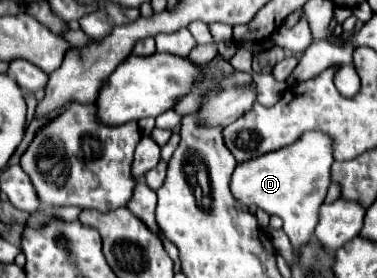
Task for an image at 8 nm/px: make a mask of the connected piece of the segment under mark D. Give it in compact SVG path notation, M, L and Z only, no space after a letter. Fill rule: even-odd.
M309 131L297 139L297 143L273 151L269 155L261 155L257 159L239 163L233 179L231 191L237 195L237 201L243 205L257 205L269 215L277 215L283 219L283 231L289 235L295 249L303 247L313 229L317 227L319 207L325 201L327 189L331 185L331 165L333 165L333 139L325 133Z

